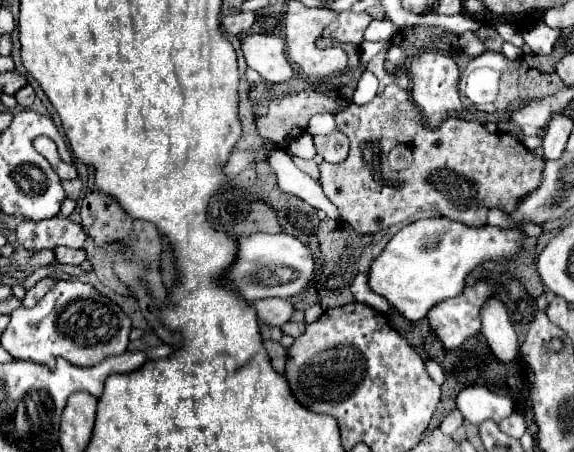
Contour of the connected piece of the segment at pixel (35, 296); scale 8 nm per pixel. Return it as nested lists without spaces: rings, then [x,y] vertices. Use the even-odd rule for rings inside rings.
[[[46,276],[46,278],[42,278],[34,288],[30,288],[28,292],[26,292],[26,298],[22,300],[22,306],[26,306],[26,308],[32,308],[50,288],[52,288],[52,284],[56,282],[56,278],[50,278],[50,276]]]

